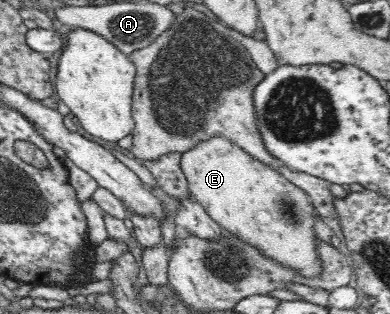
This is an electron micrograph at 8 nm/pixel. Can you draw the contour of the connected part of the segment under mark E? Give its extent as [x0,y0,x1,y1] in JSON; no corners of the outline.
[180,135,321,276]

